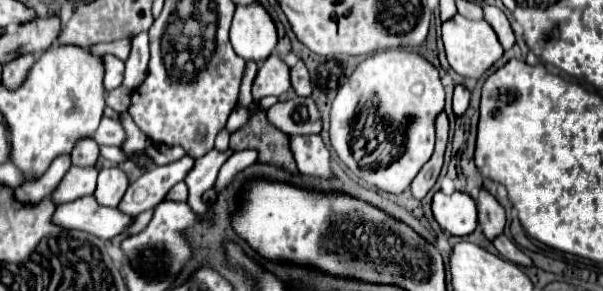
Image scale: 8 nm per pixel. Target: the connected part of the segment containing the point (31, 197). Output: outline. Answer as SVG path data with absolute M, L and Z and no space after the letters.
M62 155L58 159L54 159L54 163L50 165L50 169L36 181L30 183L22 183L20 187L16 187L16 199L22 203L38 203L40 199L44 199L46 195L50 195L60 179L66 175L66 171L70 169L70 155Z

